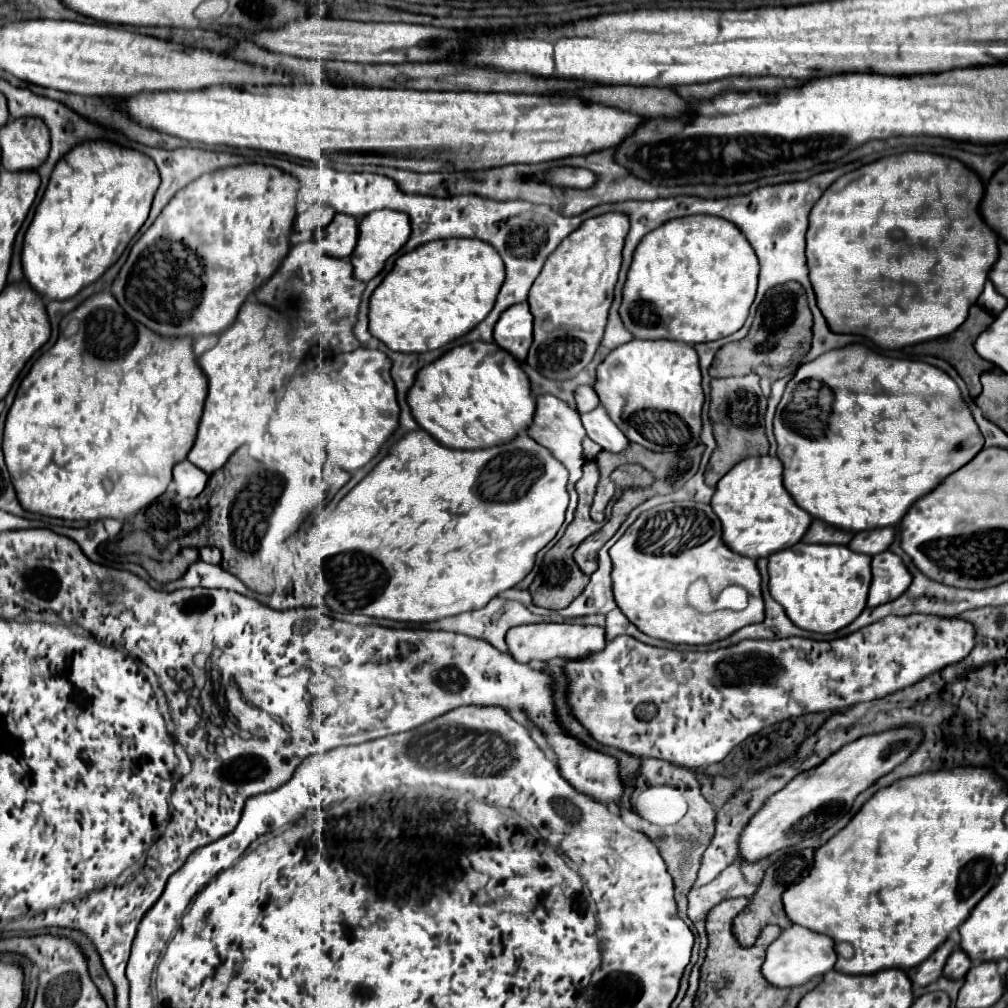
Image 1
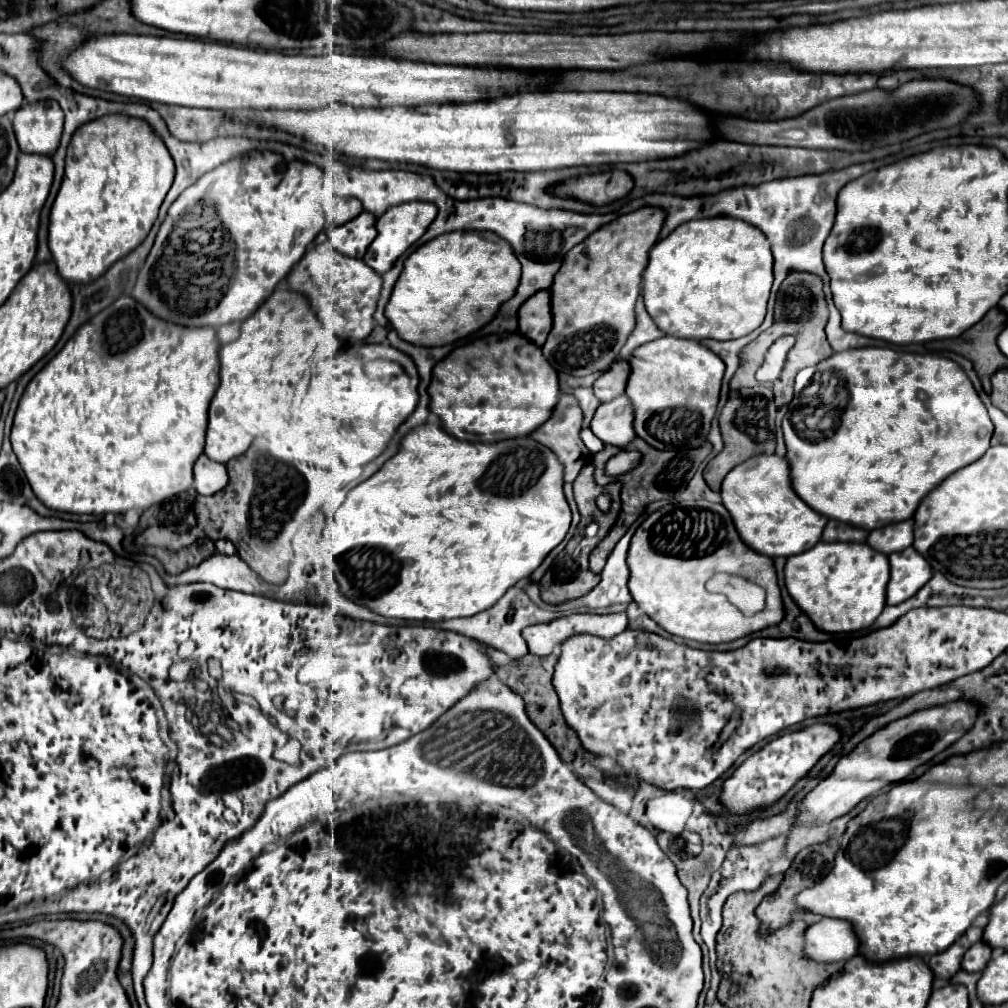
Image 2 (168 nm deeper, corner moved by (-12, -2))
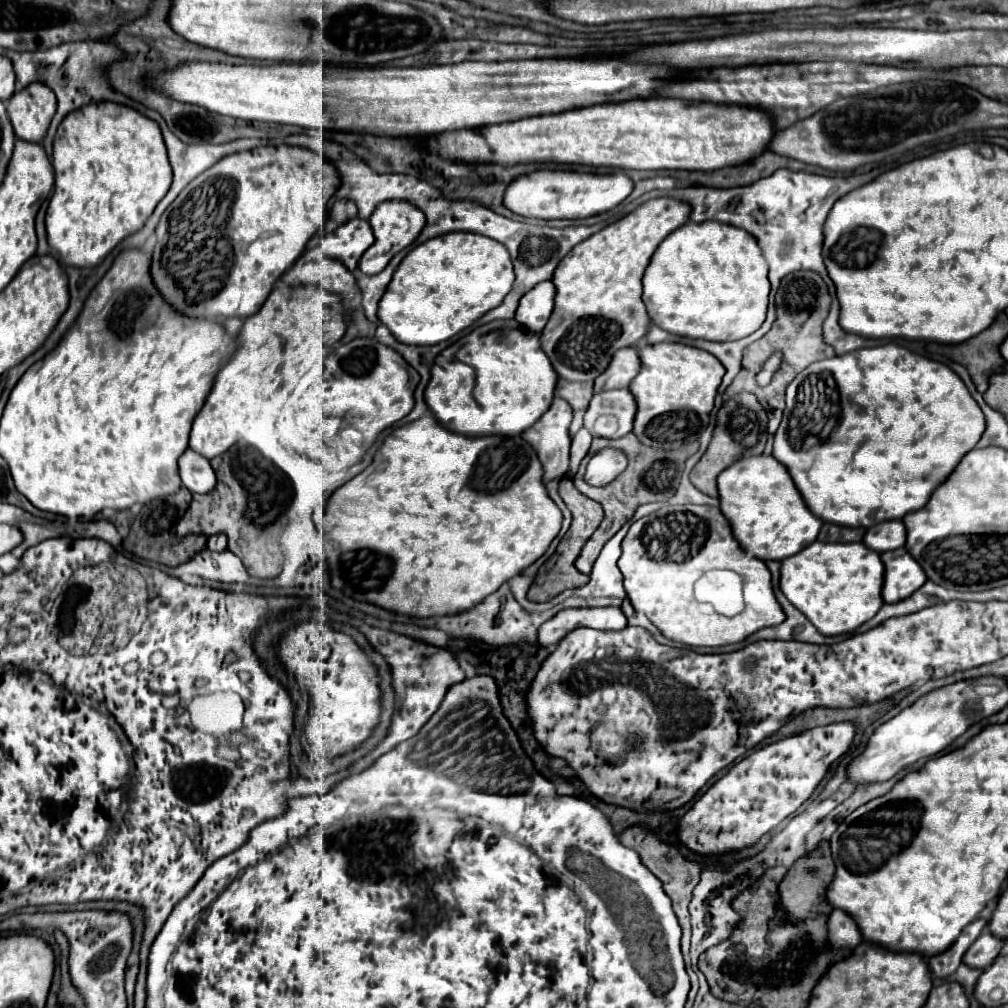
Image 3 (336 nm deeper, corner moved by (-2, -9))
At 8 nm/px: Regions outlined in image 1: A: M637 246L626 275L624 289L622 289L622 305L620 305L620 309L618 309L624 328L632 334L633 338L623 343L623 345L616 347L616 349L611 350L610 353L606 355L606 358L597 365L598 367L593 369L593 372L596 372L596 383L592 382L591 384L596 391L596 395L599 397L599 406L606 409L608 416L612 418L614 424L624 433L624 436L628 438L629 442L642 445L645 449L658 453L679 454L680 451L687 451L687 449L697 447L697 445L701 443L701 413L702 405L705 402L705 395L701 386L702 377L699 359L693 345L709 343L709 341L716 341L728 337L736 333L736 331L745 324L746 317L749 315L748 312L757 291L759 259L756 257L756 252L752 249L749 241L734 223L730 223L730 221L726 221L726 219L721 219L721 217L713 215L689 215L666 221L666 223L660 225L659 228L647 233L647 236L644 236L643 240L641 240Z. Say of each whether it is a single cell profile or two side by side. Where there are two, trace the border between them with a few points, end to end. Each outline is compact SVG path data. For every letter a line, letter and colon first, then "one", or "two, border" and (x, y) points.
A: two, border (633, 338), (679, 340), (692, 346)

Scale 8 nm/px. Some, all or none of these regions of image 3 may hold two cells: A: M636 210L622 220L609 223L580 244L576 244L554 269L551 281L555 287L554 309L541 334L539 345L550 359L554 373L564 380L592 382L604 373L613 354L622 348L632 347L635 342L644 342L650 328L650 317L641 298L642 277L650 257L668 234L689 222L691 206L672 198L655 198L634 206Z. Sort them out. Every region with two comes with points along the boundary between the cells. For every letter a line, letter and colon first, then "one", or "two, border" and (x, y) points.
A: one

